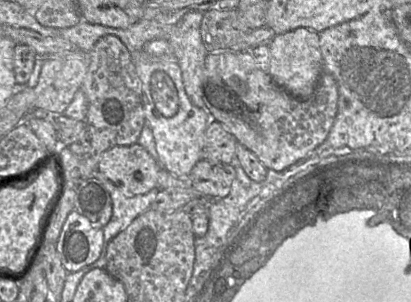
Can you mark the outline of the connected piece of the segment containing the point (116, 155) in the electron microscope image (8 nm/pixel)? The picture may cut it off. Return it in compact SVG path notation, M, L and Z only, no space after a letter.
M138 143L105 151L98 170L126 193L145 194L158 188L160 165Z

